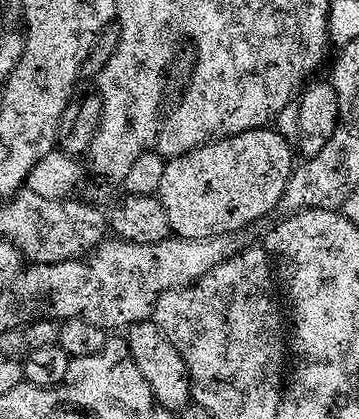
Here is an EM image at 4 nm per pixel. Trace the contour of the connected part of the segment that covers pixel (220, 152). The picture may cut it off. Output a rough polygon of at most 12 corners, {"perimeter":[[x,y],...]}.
{"perimeter":[[251,127],[167,158],[177,238],[238,233],[277,208],[291,140]]}

